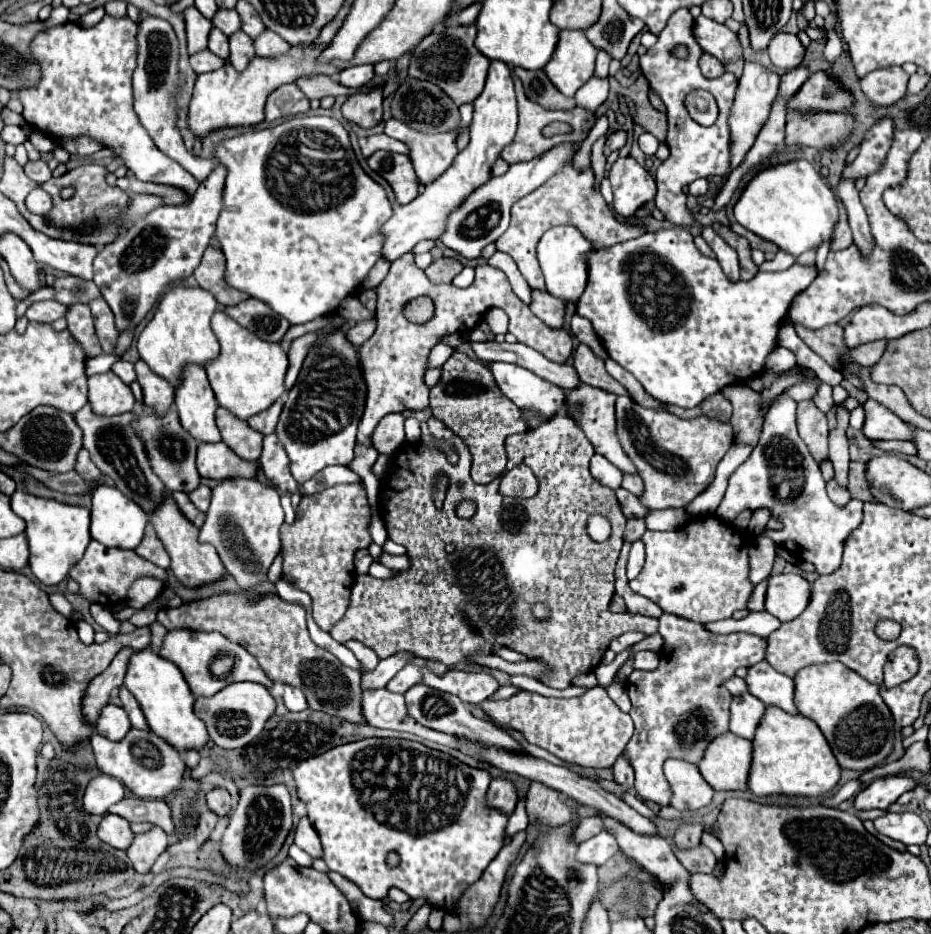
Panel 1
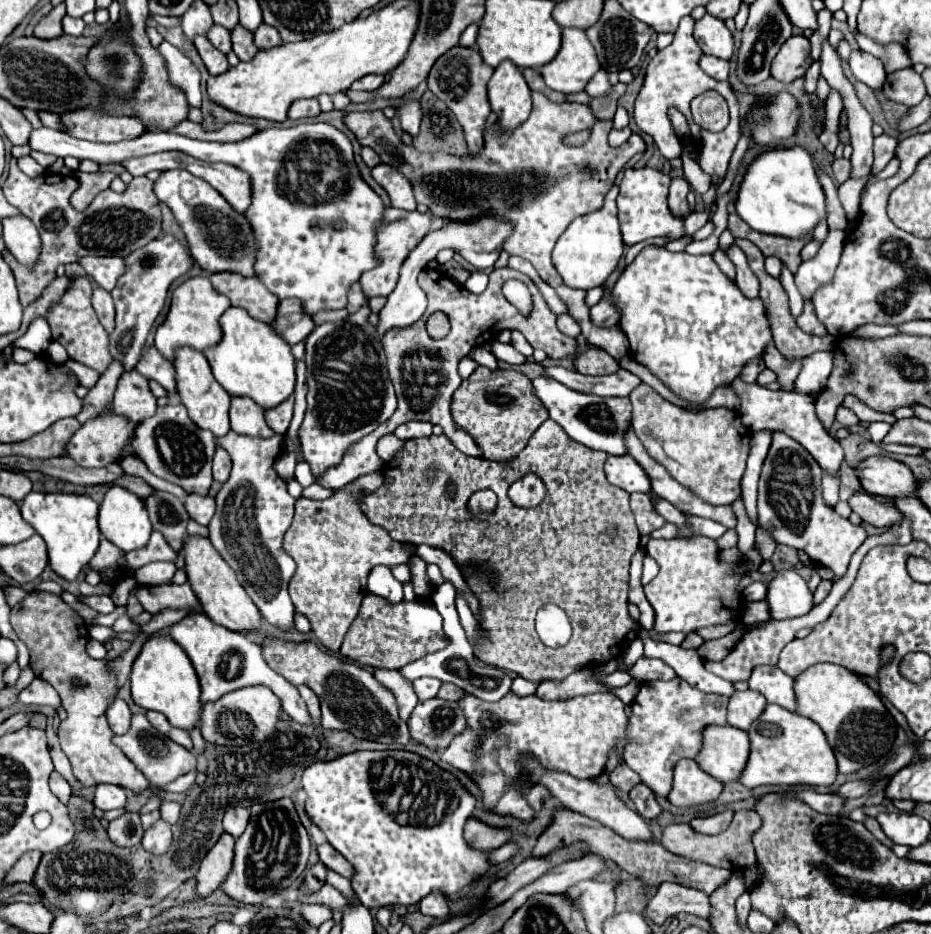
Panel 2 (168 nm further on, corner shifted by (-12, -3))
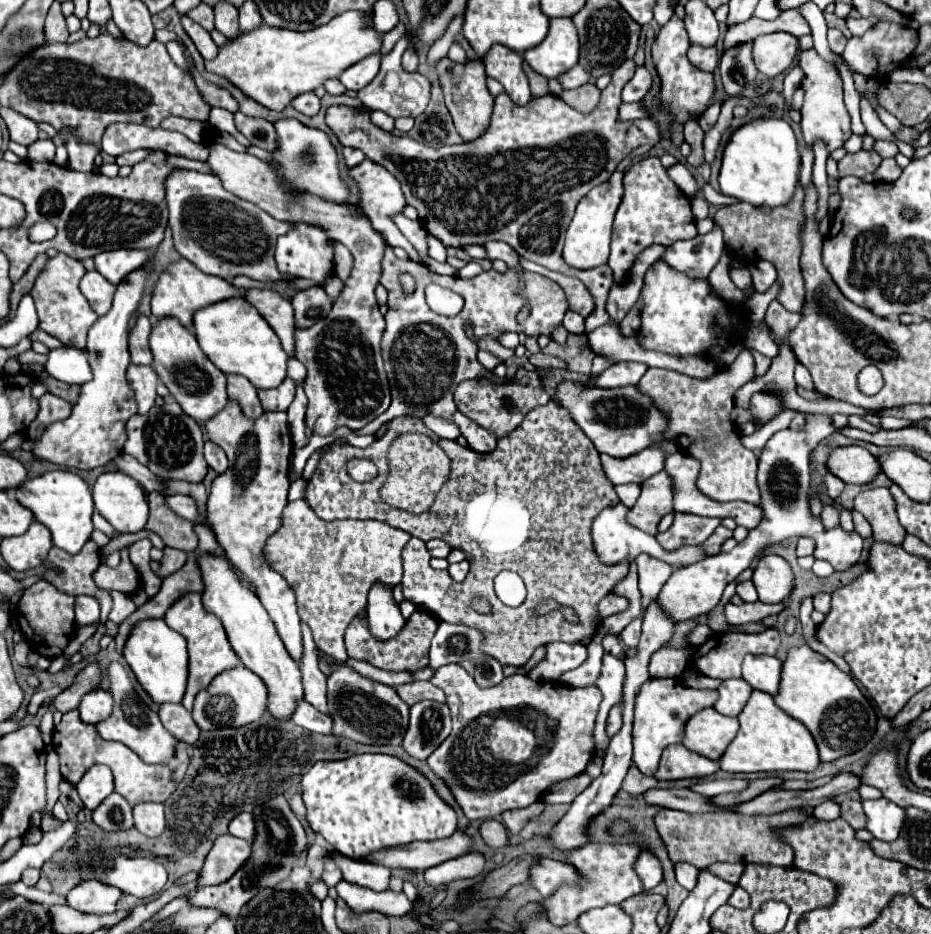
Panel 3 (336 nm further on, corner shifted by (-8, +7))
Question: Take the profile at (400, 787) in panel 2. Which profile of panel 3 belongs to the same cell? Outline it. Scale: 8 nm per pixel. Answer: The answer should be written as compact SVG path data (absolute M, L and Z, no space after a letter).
M355 754L345 760L321 760L301 780L303 802L309 826L319 832L337 852L365 860L371 852L392 846L410 844L413 840L447 838L457 828L455 810L435 792L425 774L389 754Z

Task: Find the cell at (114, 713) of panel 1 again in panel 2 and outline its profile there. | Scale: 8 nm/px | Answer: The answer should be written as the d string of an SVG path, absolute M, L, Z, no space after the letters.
M115 698L115 702L107 708L105 716L107 716L107 722L109 722L113 734L125 734L129 730L131 710L121 698Z

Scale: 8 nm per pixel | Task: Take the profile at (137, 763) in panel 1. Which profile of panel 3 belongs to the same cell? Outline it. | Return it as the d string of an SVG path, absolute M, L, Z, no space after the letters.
M111 662L107 668L107 676L109 676L109 690L113 694L113 714L107 720L101 720L97 724L97 732L103 738L117 738L119 742L123 742L127 748L131 748L143 762L147 764L171 764L175 760L175 750L177 750L177 740L163 728L157 712L153 712L151 708L147 708L141 698L135 694L129 676L125 672L125 668L119 662Z

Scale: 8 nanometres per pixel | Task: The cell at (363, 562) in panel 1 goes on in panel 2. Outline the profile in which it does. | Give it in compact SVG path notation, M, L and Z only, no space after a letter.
M377 566L369 574L369 592L381 598L387 598L391 604L403 602L403 584L393 578L391 570L385 566Z

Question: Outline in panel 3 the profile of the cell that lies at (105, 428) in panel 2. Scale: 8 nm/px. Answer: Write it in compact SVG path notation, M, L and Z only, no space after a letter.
M153 258L145 262L141 268L129 272L117 284L111 310L91 326L89 338L87 338L87 350L89 350L93 380L81 386L81 394L77 404L73 406L71 416L67 420L51 424L51 428L47 428L41 440L33 446L33 454L39 460L47 460L61 466L73 466L81 470L91 470L95 466L105 466L115 456L119 456L119 452L123 452L123 444L127 440L125 424L133 414L137 414L133 392L125 380L125 370L131 364L129 320L137 314L137 308L145 292L145 282L151 272L153 272Z

